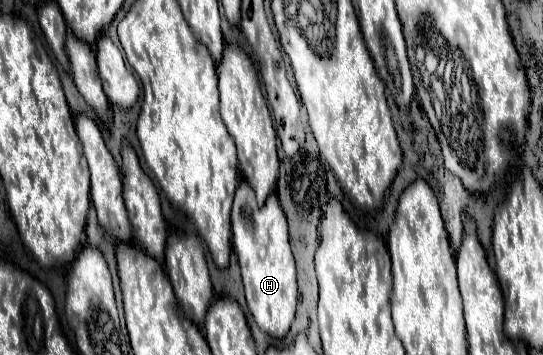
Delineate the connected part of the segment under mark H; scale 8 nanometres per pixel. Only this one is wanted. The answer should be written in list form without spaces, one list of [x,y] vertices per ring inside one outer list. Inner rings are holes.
[[[240,178],[232,208],[232,246],[240,262],[246,302],[256,324],[272,338],[284,338],[294,322],[298,304],[296,262],[290,248],[290,232],[282,204],[272,192],[264,206],[258,206],[252,186]],[[242,210],[250,210],[250,222],[242,218]]]

